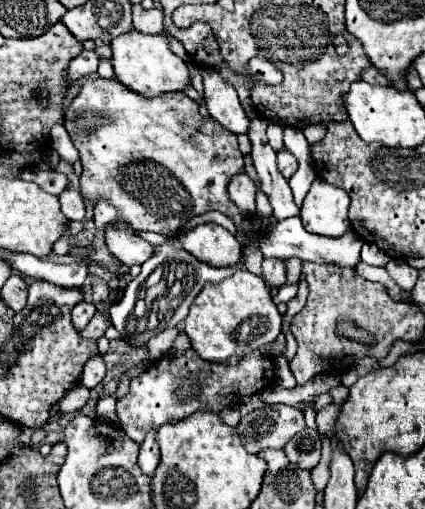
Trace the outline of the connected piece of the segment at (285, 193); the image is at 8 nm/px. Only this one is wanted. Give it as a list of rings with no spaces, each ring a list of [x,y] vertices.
[[[252,118],[250,128],[248,128],[248,138],[252,142],[252,162],[260,180],[260,190],[268,196],[272,208],[274,208],[274,218],[276,220],[286,220],[290,216],[298,216],[300,208],[296,206],[292,198],[292,190],[288,186],[288,180],[278,172],[276,166],[276,152],[268,144],[266,138],[266,126],[264,118]]]

